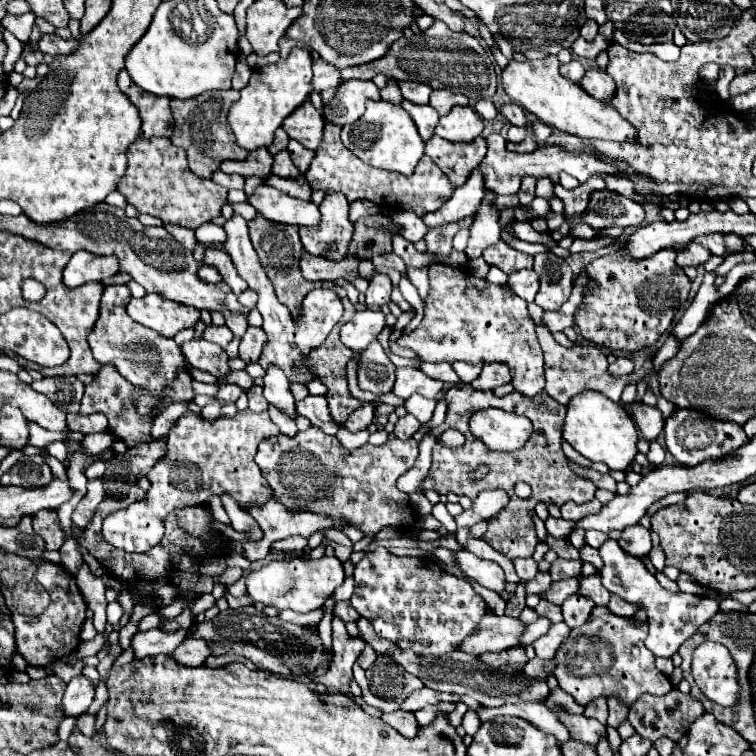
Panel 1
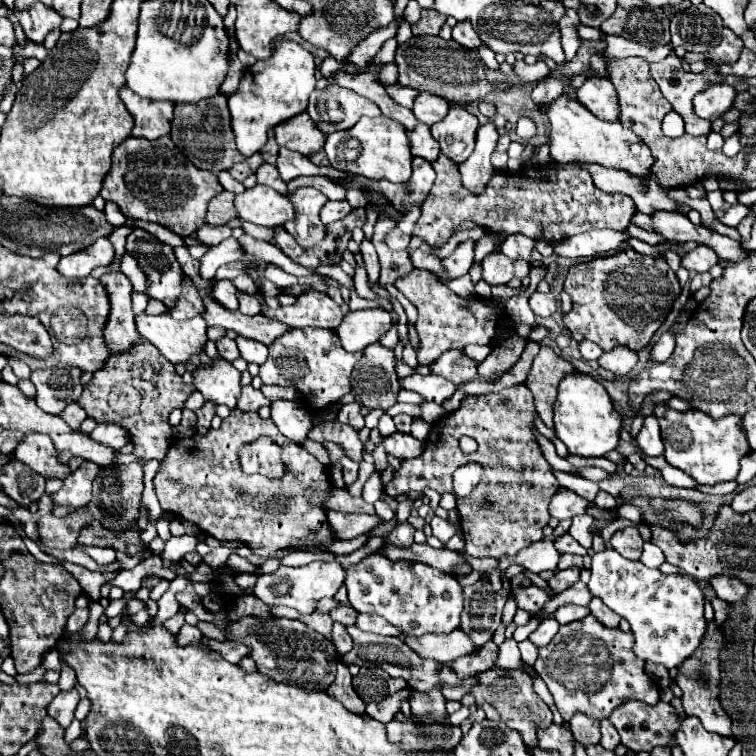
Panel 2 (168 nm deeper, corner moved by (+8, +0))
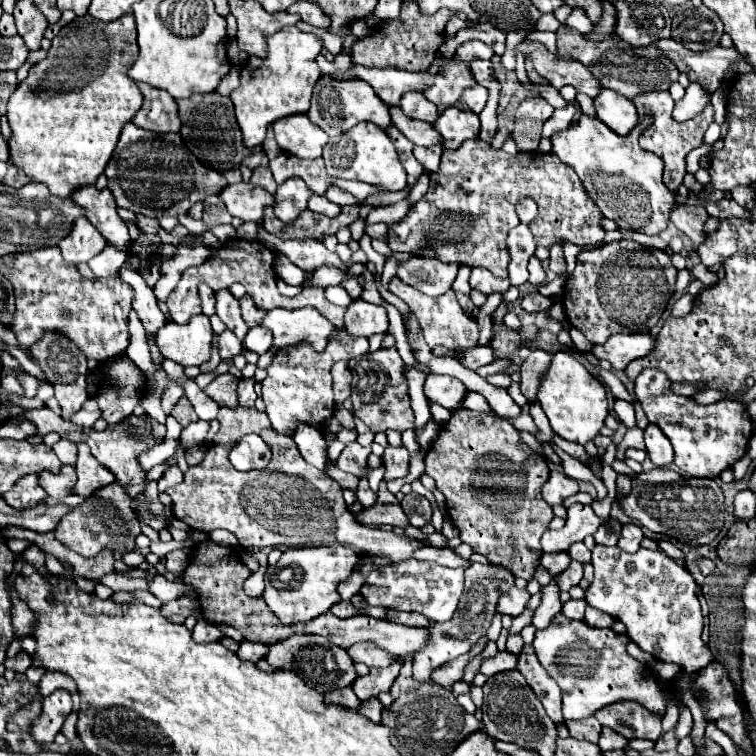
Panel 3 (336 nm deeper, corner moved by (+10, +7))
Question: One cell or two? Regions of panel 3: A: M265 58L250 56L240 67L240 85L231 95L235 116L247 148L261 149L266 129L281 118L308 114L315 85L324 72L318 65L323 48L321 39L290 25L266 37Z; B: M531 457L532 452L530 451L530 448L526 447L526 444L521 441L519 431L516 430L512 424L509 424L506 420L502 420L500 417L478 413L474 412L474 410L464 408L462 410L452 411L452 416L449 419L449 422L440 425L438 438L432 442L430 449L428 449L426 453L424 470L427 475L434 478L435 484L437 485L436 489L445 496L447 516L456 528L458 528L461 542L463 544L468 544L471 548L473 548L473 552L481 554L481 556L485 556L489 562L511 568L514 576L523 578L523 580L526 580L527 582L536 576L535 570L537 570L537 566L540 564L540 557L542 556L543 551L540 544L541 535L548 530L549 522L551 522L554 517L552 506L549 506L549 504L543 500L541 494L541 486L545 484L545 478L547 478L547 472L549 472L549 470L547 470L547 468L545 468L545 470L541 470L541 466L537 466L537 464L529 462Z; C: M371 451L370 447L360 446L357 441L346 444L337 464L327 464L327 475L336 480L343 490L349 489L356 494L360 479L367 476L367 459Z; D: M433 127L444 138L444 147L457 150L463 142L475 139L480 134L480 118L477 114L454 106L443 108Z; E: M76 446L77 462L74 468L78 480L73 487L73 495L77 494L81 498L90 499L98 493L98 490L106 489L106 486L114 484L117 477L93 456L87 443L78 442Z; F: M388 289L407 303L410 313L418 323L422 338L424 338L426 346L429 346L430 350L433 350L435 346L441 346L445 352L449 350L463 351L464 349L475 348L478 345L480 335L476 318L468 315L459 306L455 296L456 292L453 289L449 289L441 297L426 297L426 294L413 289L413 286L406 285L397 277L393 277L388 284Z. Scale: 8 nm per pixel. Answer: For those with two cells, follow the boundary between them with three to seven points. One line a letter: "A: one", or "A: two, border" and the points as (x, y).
A: one
B: one
C: two, border (335, 465), (347, 472), (359, 479)
D: one
E: one
F: one

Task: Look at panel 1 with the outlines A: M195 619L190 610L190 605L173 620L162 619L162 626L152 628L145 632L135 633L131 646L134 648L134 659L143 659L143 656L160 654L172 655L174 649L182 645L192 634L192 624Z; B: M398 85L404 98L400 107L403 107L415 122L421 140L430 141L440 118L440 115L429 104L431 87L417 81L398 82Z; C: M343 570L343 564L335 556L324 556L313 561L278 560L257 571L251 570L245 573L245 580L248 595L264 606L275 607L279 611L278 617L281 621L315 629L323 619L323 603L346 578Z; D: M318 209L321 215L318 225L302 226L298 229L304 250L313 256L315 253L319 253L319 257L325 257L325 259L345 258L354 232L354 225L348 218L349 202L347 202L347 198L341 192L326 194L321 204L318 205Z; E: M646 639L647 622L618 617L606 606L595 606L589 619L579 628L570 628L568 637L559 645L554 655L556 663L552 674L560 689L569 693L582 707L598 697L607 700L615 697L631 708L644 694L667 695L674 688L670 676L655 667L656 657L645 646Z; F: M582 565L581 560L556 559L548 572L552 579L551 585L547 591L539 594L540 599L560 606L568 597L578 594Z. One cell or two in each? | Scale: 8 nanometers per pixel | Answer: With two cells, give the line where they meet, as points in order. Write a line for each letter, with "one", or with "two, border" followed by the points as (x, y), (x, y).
A: two, border (191, 626), (189, 625), (176, 631), (160, 628)
B: two, border (404, 100), (410, 100), (416, 104), (428, 104)
C: two, border (321, 608), (314, 608), (306, 613), (291, 609), (284, 609), (279, 612)
D: one
E: one
F: two, border (579, 578), (577, 576), (570, 576), (552, 582)

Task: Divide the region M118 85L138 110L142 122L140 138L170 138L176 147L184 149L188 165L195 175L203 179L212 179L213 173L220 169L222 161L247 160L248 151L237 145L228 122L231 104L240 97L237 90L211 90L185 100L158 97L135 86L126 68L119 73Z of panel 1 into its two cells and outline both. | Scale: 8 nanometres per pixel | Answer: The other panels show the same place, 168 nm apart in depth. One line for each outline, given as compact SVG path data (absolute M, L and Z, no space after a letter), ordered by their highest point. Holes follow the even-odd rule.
M126 68L119 73L118 85L138 110L142 122L140 138L170 138L174 128L174 117L170 107L171 98L158 97L135 86Z
M233 89L211 90L191 99L171 98L170 107L174 117L174 128L170 141L184 149L192 173L203 179L212 179L213 173L220 169L222 161L247 160L248 151L237 145L228 122L231 104L237 101L240 92Z

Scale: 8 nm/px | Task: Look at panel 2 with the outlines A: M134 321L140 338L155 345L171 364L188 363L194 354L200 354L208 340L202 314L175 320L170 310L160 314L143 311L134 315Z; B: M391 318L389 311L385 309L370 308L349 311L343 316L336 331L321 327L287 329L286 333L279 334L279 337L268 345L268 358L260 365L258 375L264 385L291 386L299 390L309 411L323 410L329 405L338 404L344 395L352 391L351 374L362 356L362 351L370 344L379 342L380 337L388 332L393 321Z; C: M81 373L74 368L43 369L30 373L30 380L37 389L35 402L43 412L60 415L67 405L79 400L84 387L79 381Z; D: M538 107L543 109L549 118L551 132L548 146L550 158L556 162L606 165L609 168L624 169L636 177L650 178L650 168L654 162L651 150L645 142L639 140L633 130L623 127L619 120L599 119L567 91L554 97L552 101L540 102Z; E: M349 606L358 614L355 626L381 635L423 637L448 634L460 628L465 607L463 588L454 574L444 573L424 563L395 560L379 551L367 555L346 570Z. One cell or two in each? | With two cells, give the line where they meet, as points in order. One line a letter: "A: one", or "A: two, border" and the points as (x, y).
A: one
B: two, border (335, 331), (339, 343), (346, 350), (361, 352)
C: one
D: one
E: two, border (358, 614), (374, 613), (382, 616), (402, 635)

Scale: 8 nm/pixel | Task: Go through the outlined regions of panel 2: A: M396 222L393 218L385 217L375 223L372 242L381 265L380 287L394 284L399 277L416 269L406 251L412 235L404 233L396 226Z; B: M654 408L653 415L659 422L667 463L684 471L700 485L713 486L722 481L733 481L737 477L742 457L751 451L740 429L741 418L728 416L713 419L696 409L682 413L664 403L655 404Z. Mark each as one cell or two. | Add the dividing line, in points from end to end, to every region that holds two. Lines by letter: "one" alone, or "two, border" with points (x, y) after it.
A: two, border (395, 225), (384, 235), (384, 241), (394, 250), (405, 250)
B: one

